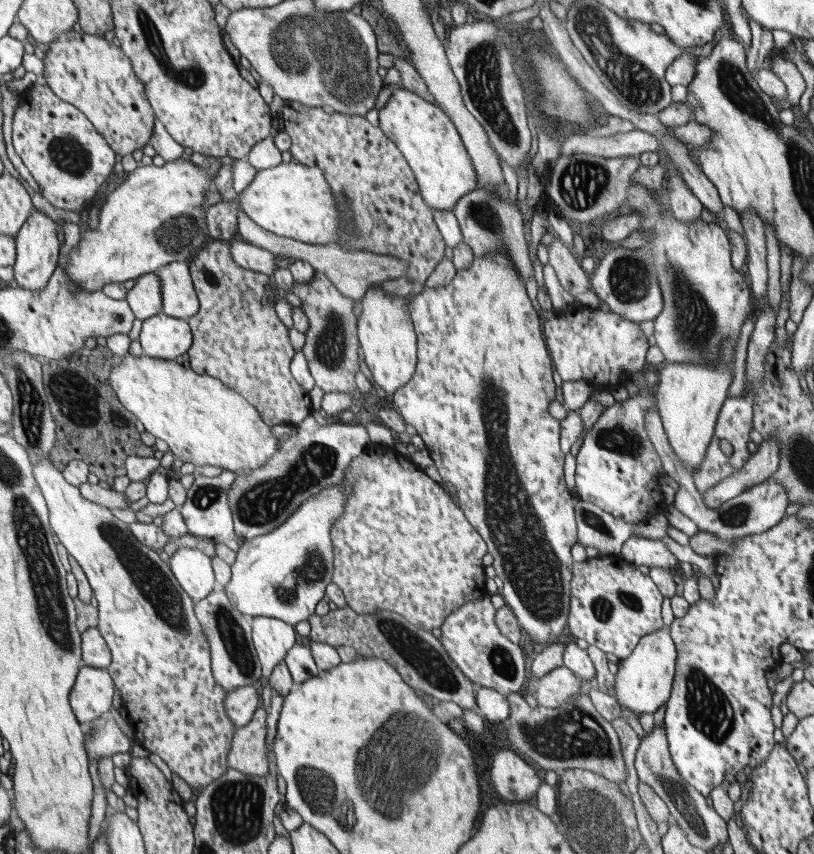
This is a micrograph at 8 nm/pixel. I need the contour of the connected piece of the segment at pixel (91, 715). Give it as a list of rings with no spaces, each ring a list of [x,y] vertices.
[[[82,665],[71,691],[70,703],[75,717],[85,727],[112,708],[115,682],[107,669]]]

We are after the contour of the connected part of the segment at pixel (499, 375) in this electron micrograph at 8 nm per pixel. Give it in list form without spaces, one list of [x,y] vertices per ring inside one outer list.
[[[491,250],[485,256],[475,256],[474,262],[468,269],[456,270],[452,283],[440,287],[426,287],[420,294],[408,298],[411,319],[418,335],[418,368],[410,381],[393,395],[393,406],[404,418],[406,424],[414,426],[418,436],[424,441],[425,448],[435,462],[435,475],[456,488],[458,502],[463,507],[463,513],[470,519],[472,526],[479,531],[485,540],[487,549],[494,558],[493,567],[498,578],[503,580],[502,596],[510,606],[519,625],[536,645],[548,647],[556,643],[564,628],[568,625],[570,611],[571,580],[573,577],[572,546],[578,543],[578,527],[575,519],[575,495],[571,495],[564,481],[564,456],[560,446],[560,421],[552,418],[548,412],[550,402],[556,398],[556,384],[552,377],[553,360],[551,359],[545,338],[543,337],[542,319],[532,307],[532,302],[526,293],[524,279],[514,269],[513,262],[499,250]]]

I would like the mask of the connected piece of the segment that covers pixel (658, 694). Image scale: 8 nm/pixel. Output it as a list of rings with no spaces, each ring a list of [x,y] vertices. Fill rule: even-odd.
[[[668,627],[644,636],[628,658],[620,660],[617,674],[614,675],[614,698],[620,706],[627,706],[640,714],[654,713],[670,698],[674,674],[676,673],[676,646]]]

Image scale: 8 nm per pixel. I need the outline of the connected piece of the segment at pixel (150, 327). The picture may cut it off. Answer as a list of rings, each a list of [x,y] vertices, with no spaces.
[[[163,312],[143,321],[139,339],[144,355],[168,360],[182,357],[193,345],[186,319]]]

